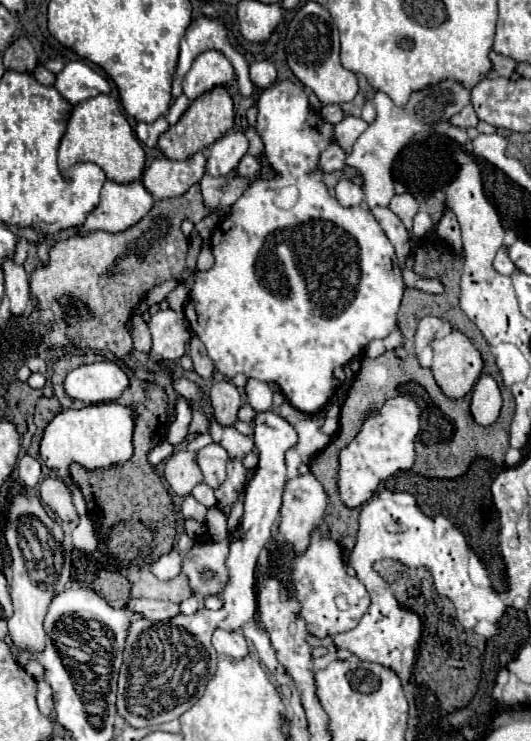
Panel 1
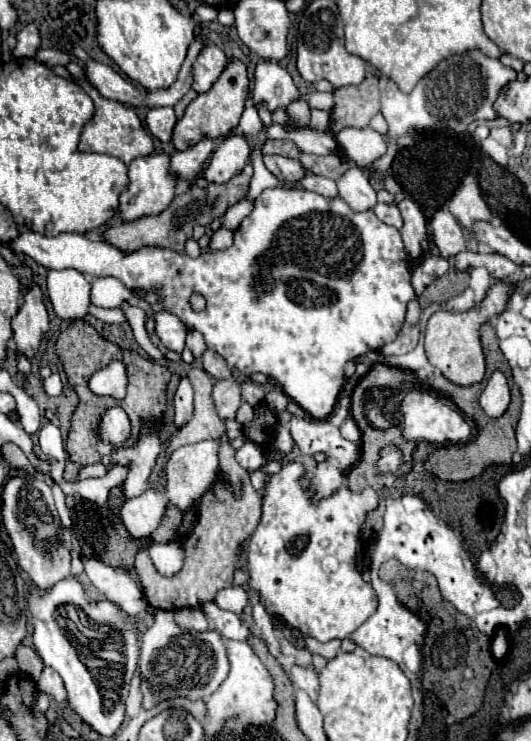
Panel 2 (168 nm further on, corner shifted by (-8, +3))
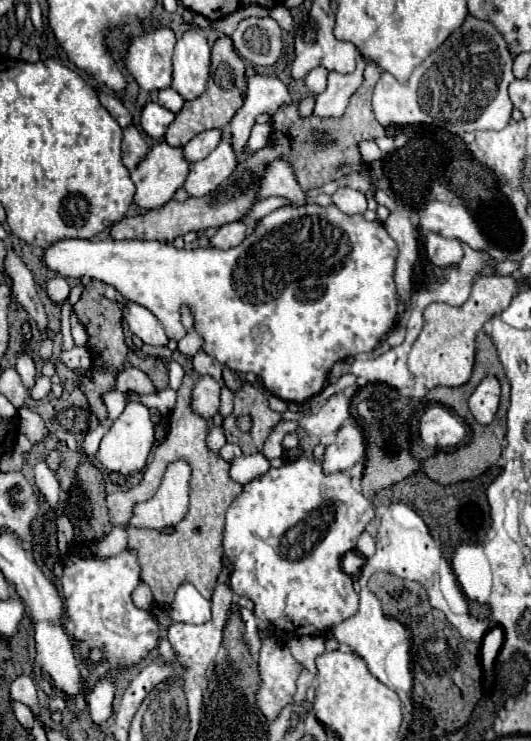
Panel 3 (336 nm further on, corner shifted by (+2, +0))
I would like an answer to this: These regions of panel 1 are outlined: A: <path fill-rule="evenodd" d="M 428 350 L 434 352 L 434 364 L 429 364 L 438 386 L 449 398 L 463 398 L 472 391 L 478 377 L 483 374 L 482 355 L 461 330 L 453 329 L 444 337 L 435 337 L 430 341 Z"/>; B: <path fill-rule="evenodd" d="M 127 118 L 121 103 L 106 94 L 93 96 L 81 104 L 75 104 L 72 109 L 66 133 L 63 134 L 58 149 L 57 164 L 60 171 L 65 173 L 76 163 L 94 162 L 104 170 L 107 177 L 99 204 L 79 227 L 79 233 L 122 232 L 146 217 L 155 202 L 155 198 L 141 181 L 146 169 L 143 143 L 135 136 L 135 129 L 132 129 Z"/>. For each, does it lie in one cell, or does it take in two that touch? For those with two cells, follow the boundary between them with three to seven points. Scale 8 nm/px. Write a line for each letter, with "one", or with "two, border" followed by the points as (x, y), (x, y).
A: one
B: two, border (107, 179), (121, 183), (140, 179)

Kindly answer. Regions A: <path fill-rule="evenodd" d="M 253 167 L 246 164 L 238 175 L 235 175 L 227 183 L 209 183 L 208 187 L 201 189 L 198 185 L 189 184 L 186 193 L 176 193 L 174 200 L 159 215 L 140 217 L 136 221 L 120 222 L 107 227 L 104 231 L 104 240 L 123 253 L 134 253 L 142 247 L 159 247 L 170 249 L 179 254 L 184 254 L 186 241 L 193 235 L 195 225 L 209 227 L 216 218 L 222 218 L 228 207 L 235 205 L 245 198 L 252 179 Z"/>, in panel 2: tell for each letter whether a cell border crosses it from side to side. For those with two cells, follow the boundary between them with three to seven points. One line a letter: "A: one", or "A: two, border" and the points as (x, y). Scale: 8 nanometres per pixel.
A: one

